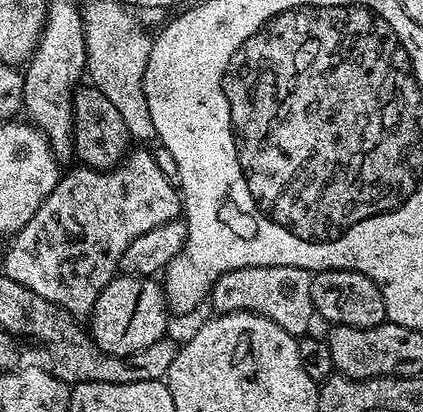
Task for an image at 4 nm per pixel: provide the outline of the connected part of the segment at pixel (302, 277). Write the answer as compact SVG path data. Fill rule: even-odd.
M257 265L245 269L233 269L221 277L209 288L209 304L212 312L228 315L238 311L252 311L263 317L269 317L285 333L296 337L308 334L311 322L316 322L313 305L312 272L297 269L293 265Z

